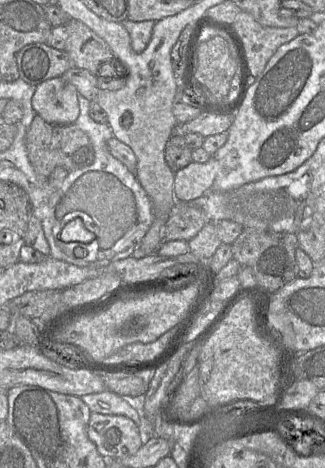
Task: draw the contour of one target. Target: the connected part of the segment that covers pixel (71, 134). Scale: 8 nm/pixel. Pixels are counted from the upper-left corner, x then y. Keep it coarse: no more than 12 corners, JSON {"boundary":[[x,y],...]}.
{"boundary":[[36,115],[25,143],[36,173],[49,178],[91,165],[95,152],[75,124]]}

